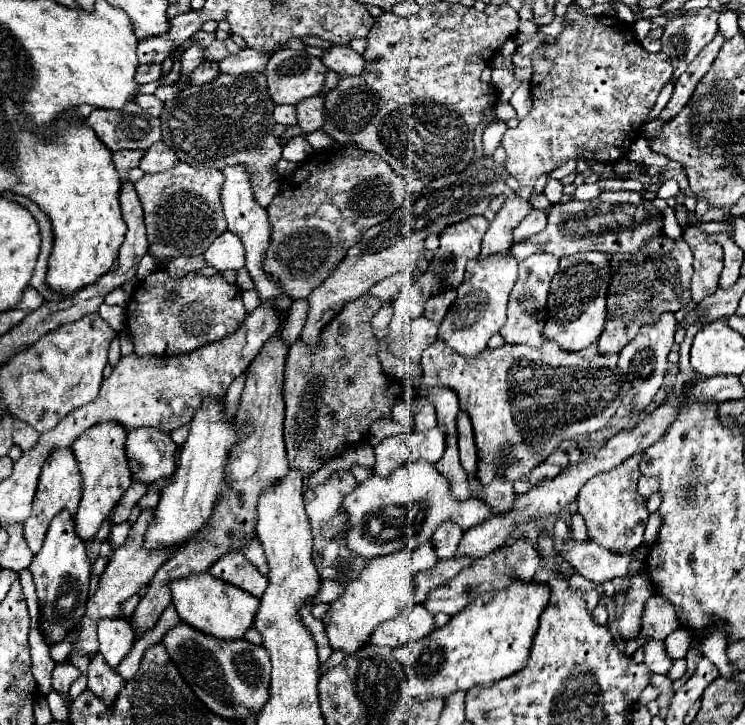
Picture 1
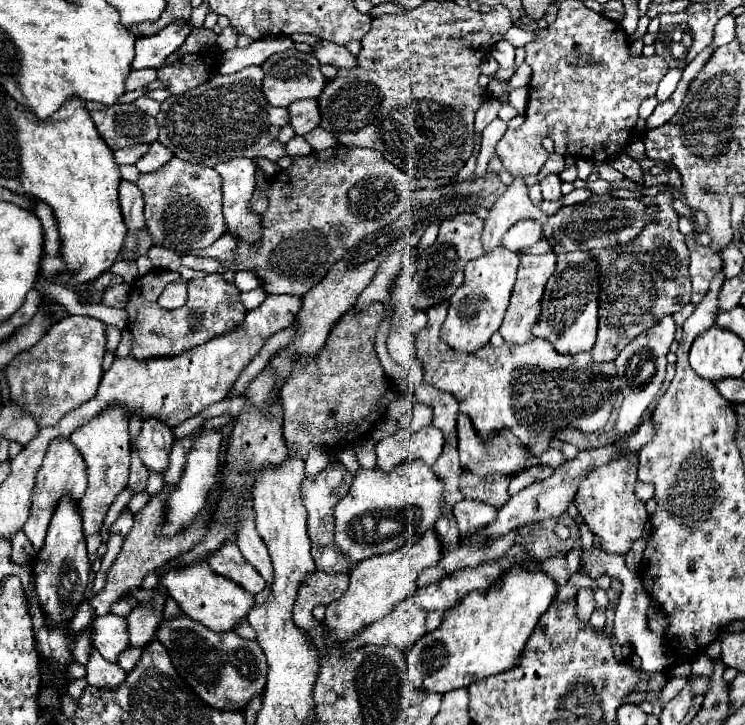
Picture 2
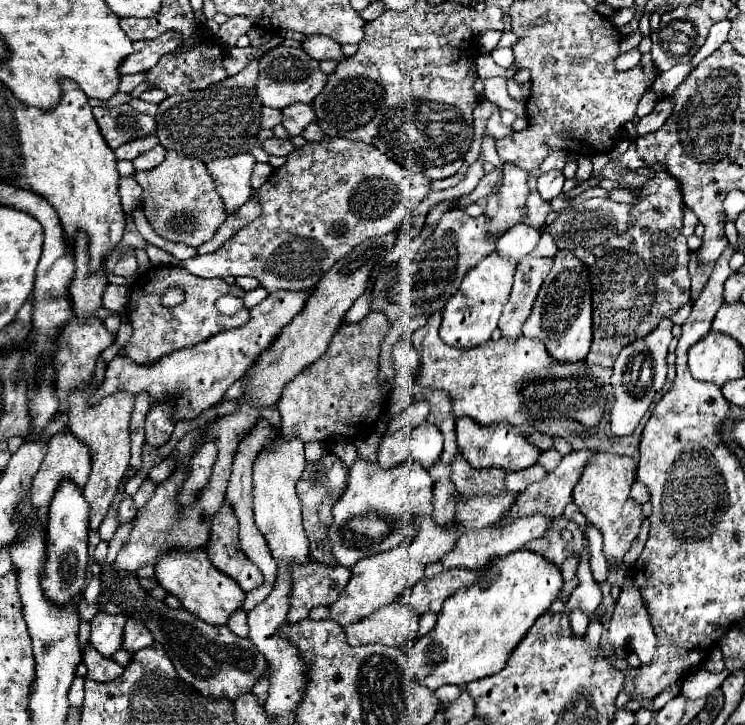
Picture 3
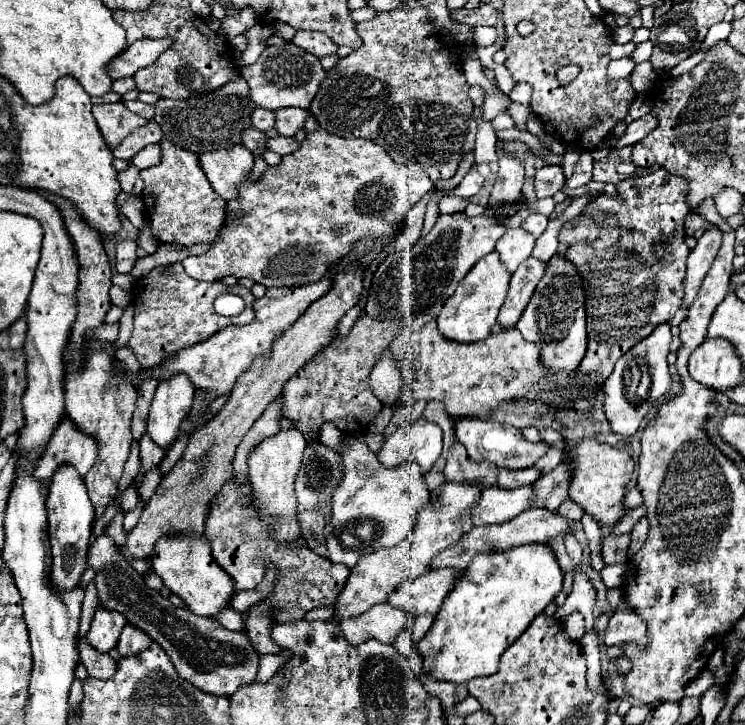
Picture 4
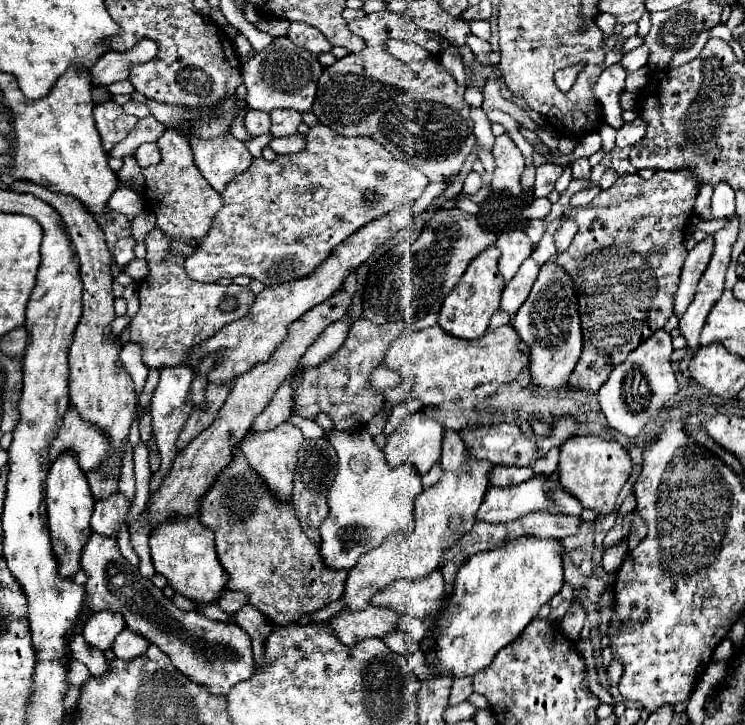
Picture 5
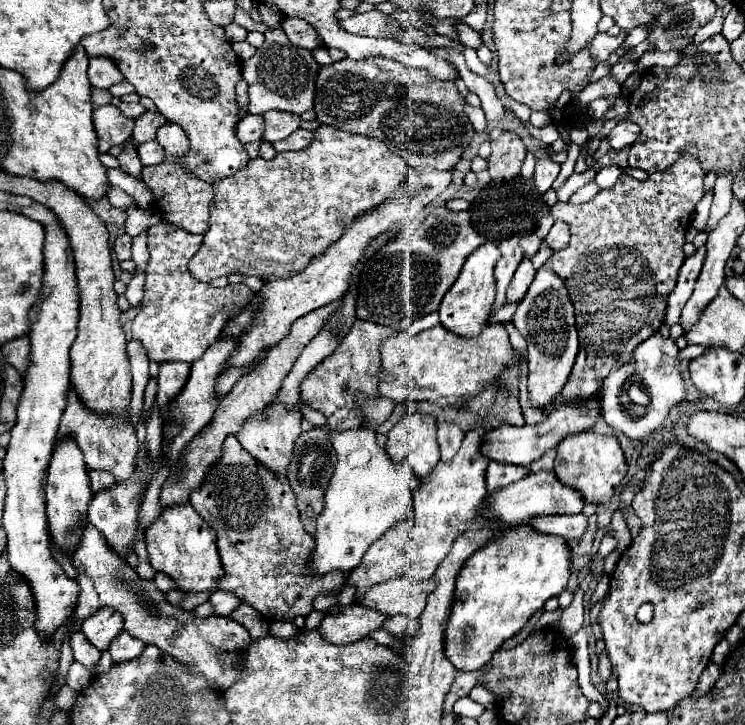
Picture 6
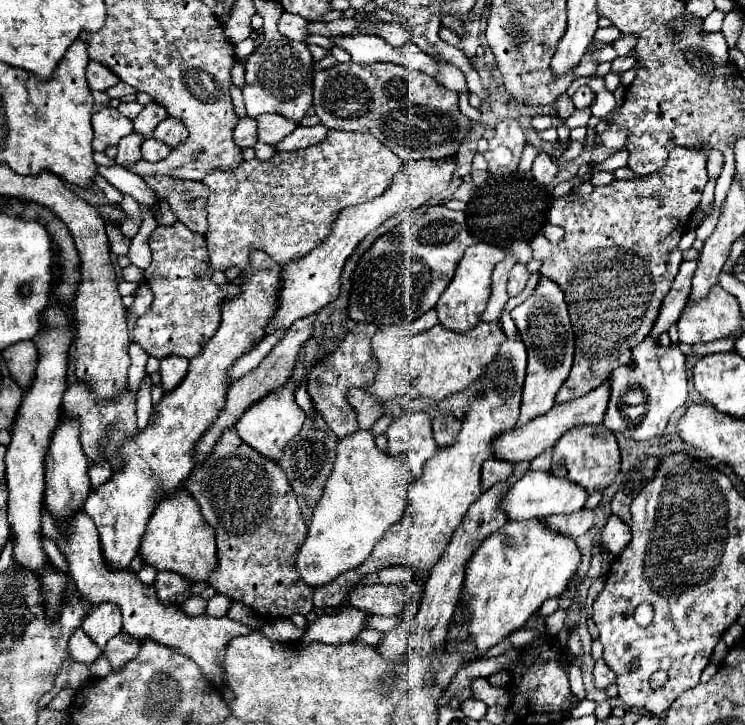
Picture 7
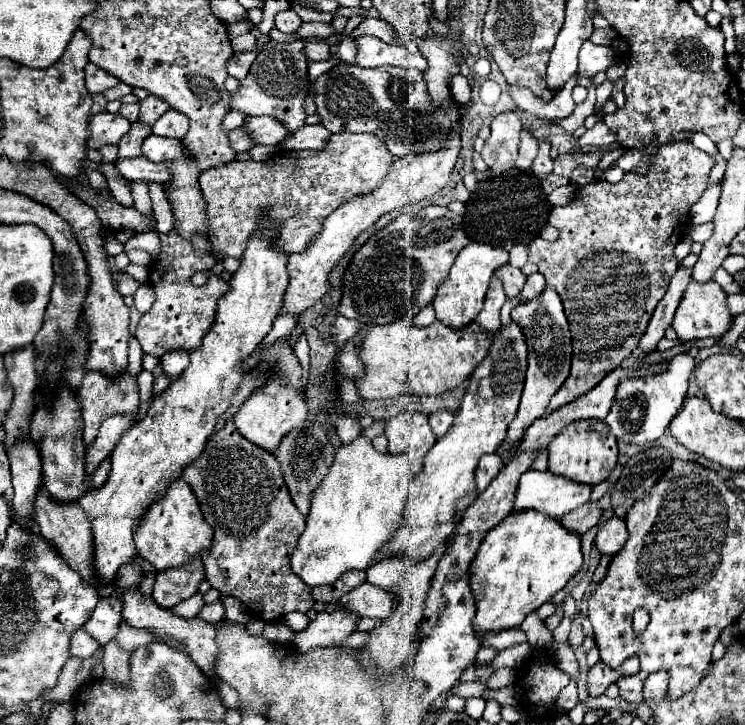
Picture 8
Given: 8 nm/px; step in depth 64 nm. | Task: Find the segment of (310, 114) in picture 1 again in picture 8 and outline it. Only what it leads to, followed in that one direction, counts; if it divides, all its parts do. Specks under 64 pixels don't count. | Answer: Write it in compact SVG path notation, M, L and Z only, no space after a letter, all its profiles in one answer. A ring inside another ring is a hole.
M248 116L242 128L252 138L252 142L260 146L276 146L288 136L284 126L270 116Z

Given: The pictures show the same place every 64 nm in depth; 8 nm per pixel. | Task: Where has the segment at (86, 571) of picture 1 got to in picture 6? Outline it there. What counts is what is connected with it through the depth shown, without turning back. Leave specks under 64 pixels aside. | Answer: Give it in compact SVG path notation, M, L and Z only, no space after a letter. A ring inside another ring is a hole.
M64 438L64 442L56 442L46 476L46 514L48 514L50 536L60 550L70 552L80 542L90 498L92 498L92 490L90 490L88 468L84 466L84 456L80 454L76 442L72 442L72 438Z

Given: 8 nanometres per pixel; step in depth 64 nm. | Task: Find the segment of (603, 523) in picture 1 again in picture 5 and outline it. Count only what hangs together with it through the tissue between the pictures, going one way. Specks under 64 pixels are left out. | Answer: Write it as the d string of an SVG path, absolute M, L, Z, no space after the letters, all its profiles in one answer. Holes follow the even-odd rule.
M572 436L560 446L558 480L564 490L576 496L584 508L592 508L600 514L614 512L616 496L632 472L628 452L616 440L604 440L598 436ZM620 542L618 546L612 546L612 548L608 548L608 550L604 550L604 558L602 558L604 570L610 572L610 574L614 574L614 572L620 568L626 552L628 552L628 546L626 546L624 542Z

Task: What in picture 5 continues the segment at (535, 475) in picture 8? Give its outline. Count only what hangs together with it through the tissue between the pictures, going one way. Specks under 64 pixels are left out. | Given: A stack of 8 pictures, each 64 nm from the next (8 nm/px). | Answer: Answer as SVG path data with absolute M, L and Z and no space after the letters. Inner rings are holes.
M534 476L530 478L530 482L524 482L524 484L516 484L516 486L510 486L510 488L496 488L496 486L490 486L486 496L484 496L484 502L476 514L476 520L484 520L484 522L512 522L524 514L530 514L530 512L554 512L554 514L580 514L582 512L582 506L580 502L576 502L576 498L572 498L572 494L564 492L562 486L556 486L552 496L548 498L546 496L546 482L554 480L552 476Z

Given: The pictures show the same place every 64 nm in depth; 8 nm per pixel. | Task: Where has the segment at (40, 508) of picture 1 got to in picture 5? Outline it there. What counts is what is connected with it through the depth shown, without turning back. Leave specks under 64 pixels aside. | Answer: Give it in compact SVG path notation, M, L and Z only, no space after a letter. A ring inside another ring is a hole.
M70 406L68 414L64 416L62 428L52 442L50 448L50 462L54 462L66 448L70 448L84 472L96 470L104 458L108 458L108 438L104 438L104 430L100 426L92 426L92 422L84 422L76 408Z

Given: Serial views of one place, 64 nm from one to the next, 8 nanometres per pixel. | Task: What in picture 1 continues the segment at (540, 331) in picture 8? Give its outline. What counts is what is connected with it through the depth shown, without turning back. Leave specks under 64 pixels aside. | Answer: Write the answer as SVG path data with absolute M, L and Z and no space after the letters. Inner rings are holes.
M580 252L564 256L560 270L554 274L548 292L548 322L544 326L544 340L554 340L562 350L578 352L592 346L606 320L606 290L610 280L608 256L602 252Z

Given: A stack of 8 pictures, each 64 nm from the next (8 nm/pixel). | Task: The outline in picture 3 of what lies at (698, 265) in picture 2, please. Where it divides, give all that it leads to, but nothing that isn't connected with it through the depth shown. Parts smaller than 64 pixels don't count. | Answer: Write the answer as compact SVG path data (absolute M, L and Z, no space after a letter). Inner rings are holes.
M692 252L688 269L691 276L691 300L696 300L696 296L700 294L700 290L704 288L704 284L706 284L708 278L710 278L710 270L700 270L700 268L696 266L696 262L694 262L694 252Z

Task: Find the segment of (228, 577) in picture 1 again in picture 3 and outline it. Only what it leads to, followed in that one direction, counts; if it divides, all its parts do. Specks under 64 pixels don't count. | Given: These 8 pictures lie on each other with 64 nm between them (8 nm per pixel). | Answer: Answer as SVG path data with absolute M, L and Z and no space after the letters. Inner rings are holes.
M224 500L220 510L216 512L216 518L212 518L206 552L212 564L220 572L234 578L238 586L244 592L248 592L248 590L258 588L264 578L262 578L260 568L240 548L238 530L240 530L240 524L238 524L236 512L232 510L232 504Z

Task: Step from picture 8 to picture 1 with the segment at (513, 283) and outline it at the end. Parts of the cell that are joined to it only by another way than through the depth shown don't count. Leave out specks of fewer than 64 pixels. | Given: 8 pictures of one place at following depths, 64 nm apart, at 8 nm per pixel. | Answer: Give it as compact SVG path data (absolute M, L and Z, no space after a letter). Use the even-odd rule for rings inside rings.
M532 254L526 260L518 264L520 276L510 292L510 302L508 302L508 320L500 328L502 338L508 344L528 344L528 346L540 346L542 340L542 328L546 322L546 294L552 276L558 270L558 258L552 254Z

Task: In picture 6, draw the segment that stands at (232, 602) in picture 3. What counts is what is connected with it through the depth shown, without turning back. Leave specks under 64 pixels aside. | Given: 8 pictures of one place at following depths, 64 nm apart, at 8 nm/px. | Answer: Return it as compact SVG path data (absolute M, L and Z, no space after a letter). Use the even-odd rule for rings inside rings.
M186 502L184 506L166 506L160 516L146 530L146 550L148 560L156 572L172 576L180 590L184 592L202 592L214 590L216 578L222 576L222 564L216 548L214 530L196 514L194 506Z

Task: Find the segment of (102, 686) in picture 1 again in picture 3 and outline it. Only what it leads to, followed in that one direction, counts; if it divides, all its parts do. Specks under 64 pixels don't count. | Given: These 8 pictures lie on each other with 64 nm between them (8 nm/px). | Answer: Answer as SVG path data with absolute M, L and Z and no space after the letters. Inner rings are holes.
M90 644L82 652L82 662L88 668L88 678L92 678L96 682L110 682L110 680L118 678L124 670L112 658L104 658L102 654L98 654Z

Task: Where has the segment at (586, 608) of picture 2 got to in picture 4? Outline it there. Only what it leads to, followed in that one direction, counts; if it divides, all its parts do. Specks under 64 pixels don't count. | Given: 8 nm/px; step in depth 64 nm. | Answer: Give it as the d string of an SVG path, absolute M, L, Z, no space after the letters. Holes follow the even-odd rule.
M572 612L570 616L564 618L564 632L572 638L572 640L580 640L584 634L584 616L580 612Z

